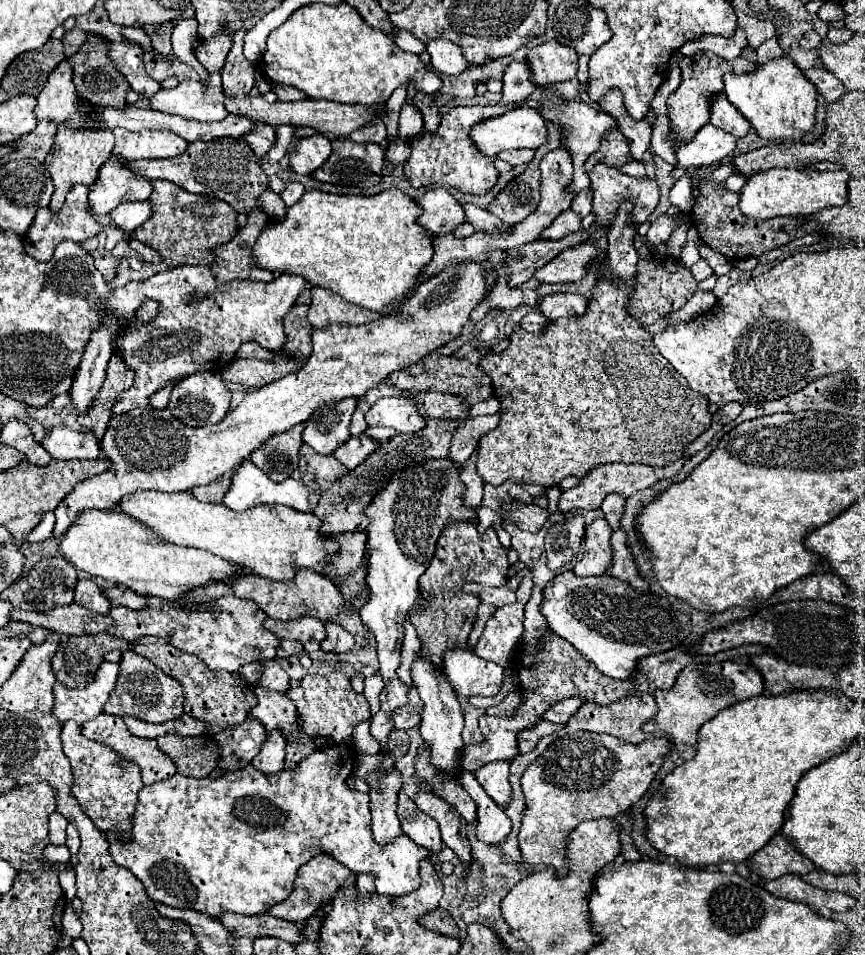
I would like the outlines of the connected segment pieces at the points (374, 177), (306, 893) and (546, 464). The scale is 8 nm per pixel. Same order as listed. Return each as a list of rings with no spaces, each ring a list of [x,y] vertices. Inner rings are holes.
[[[350,138],[332,140],[330,158],[312,172],[318,182],[330,182],[338,186],[376,186],[382,178],[384,150],[378,144],[356,144]]]
[[[320,854],[316,858],[312,858],[312,862],[304,864],[300,870],[298,870],[298,878],[294,882],[294,890],[292,894],[276,904],[270,914],[276,914],[278,918],[288,918],[292,922],[302,922],[306,920],[310,914],[314,914],[316,910],[320,910],[324,904],[332,904],[332,900],[338,896],[338,892],[348,886],[350,882],[356,882],[356,874],[352,870],[348,870],[346,866],[342,866],[340,862],[336,862],[332,856],[326,856],[326,854]]]
[[[630,200],[622,202],[616,222],[612,222],[612,226],[608,228],[608,270],[612,272],[610,280],[598,280],[592,288],[592,296],[588,300],[588,308],[584,316],[578,318],[560,318],[556,322],[550,324],[550,328],[544,334],[528,334],[520,324],[514,326],[512,334],[508,336],[510,344],[506,350],[502,350],[500,354],[496,352],[488,352],[486,356],[480,358],[480,368],[492,378],[494,384],[494,398],[500,402],[500,426],[496,430],[492,430],[492,434],[486,434],[484,438],[480,438],[478,444],[478,474],[490,482],[492,486],[498,486],[506,480],[518,482],[518,484],[542,484],[546,488],[550,486],[558,486],[564,478],[568,476],[584,476],[586,470],[594,470],[602,464],[614,464],[614,462],[624,462],[624,464],[648,464],[648,466],[656,466],[662,468],[670,462],[676,462],[684,456],[684,450],[688,444],[692,444],[702,432],[706,432],[712,424],[712,414],[708,410],[708,398],[704,398],[702,394],[696,394],[690,390],[688,382],[684,382],[684,378],[680,374],[676,374],[676,370],[672,370],[672,366],[668,366],[668,360],[658,352],[658,348],[652,342],[652,332],[648,332],[634,316],[628,314],[628,300],[630,294],[636,286],[636,264],[638,264],[638,252],[634,250],[634,238],[636,238],[636,224],[630,220],[630,214],[634,210],[634,204]],[[648,408],[666,408],[666,434],[660,434],[660,424],[650,424],[648,418],[654,412],[648,412]]]

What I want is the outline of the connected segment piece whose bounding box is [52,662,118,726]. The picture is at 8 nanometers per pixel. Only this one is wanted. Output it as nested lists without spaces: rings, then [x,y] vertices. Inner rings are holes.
[[[104,662],[102,666],[98,666],[94,682],[90,682],[86,688],[68,688],[56,680],[56,684],[52,686],[52,714],[58,720],[58,724],[64,726],[68,720],[74,720],[82,726],[84,722],[96,718],[102,712],[104,702],[108,702],[108,694],[116,684],[116,678],[118,664]]]

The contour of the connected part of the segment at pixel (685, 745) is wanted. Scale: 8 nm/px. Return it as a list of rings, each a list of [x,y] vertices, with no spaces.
[[[722,662],[722,664],[692,664],[688,670],[680,672],[676,686],[668,692],[656,690],[654,698],[658,702],[658,714],[642,726],[644,732],[660,732],[666,734],[674,748],[680,752],[684,760],[692,760],[694,754],[694,738],[698,738],[698,730],[704,722],[714,718],[720,710],[732,706],[734,702],[760,696],[764,692],[764,678],[750,664]]]

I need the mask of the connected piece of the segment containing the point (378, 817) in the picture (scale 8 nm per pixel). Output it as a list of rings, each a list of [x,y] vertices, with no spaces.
[[[396,768],[384,778],[384,790],[370,790],[370,812],[372,812],[372,836],[374,842],[384,846],[402,834],[400,820],[396,816],[396,800],[400,790],[400,774]]]

